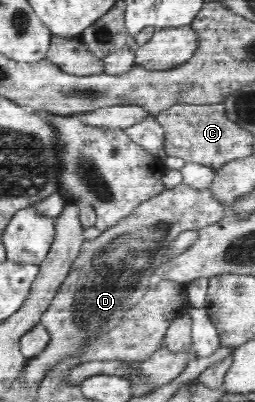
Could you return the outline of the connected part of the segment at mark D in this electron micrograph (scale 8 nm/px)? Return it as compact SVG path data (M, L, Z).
M180 183L178 186L166 189L158 196L139 204L130 216L123 218L119 223L100 232L95 240L88 240L82 245L80 254L68 276L62 282L60 289L53 296L52 303L40 318L39 323L48 331L50 344L36 354L34 358L28 359L22 372L21 381L24 379L29 385L44 380L51 368L66 357L79 355L82 349L97 336L111 331L118 323L122 322L124 314L130 308L142 300L144 293L154 285L156 268L160 268L166 262L165 254L176 237L186 231L199 230L209 224L216 224L228 214L226 205L216 201L214 193L208 189L194 189Z

